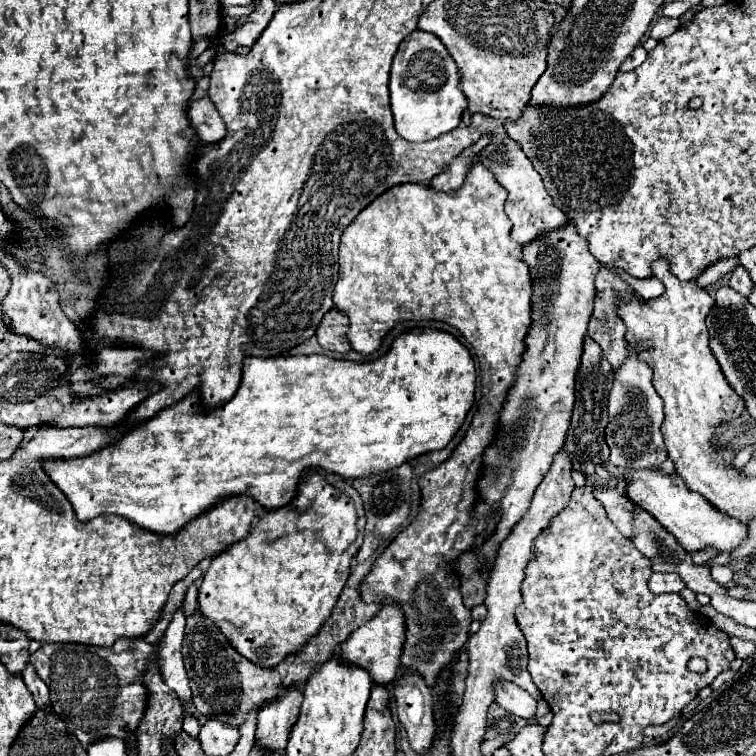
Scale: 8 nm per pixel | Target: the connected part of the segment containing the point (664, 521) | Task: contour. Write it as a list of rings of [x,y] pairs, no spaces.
[[[646,468],[646,470],[632,470],[628,472],[628,498],[636,502],[638,506],[644,506],[668,532],[672,532],[678,540],[678,544],[688,552],[702,552],[706,548],[712,548],[716,552],[734,552],[744,544],[748,538],[748,526],[742,524],[738,518],[732,518],[714,506],[710,502],[688,490],[684,480],[680,476],[666,476],[658,468]]]

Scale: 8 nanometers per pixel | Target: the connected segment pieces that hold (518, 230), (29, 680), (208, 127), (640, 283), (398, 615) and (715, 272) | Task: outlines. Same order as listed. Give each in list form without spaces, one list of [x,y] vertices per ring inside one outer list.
[[[474,114],[470,118],[470,124],[460,124],[460,152],[470,146],[472,142],[476,142],[482,134],[486,132],[492,132],[492,140],[490,144],[480,152],[480,162],[496,176],[498,184],[508,192],[508,198],[506,198],[506,214],[512,222],[512,240],[518,242],[520,246],[526,246],[530,242],[534,242],[538,236],[542,234],[548,234],[552,230],[560,230],[564,226],[570,224],[568,216],[558,210],[554,204],[552,204],[552,198],[548,196],[544,184],[542,184],[542,178],[540,174],[534,170],[532,162],[526,158],[526,154],[522,152],[522,148],[508,138],[506,130],[504,130],[504,124],[496,118],[488,118],[488,116],[482,116],[482,114]]]
[[[32,662],[26,664],[22,676],[24,676],[24,682],[26,682],[28,690],[34,694],[34,700],[36,700],[38,708],[44,708],[48,704],[48,686],[44,684],[42,678],[38,678],[36,668],[32,668]]]
[[[210,98],[192,102],[188,106],[188,118],[190,118],[190,126],[204,144],[220,142],[224,138],[224,122],[216,106],[210,102]]]
[[[600,264],[600,268],[608,268],[608,270],[612,270],[614,274],[618,274],[638,296],[642,296],[642,298],[658,298],[662,292],[664,292],[664,286],[662,286],[662,282],[660,280],[656,280],[656,278],[632,278],[628,272],[624,272],[624,270],[618,270],[616,266],[608,266],[608,264]]]
[[[398,602],[382,606],[382,610],[364,626],[354,630],[350,638],[340,646],[340,654],[346,662],[362,666],[370,672],[370,678],[382,686],[388,686],[400,670],[400,654],[404,650],[404,614]]]
[[[724,258],[724,262],[714,262],[712,266],[708,266],[708,270],[704,270],[704,274],[700,274],[700,278],[696,280],[698,282],[698,286],[702,286],[702,288],[706,288],[706,286],[710,286],[712,282],[716,282],[718,278],[722,278],[722,276],[726,276],[734,266],[738,266],[740,262],[738,262],[738,258]]]

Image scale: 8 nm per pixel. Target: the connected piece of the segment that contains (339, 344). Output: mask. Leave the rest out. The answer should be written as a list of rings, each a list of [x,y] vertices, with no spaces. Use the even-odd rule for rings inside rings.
[[[332,308],[328,314],[324,314],[324,318],[316,330],[316,338],[318,338],[320,346],[326,350],[348,352],[350,342],[346,338],[346,330],[348,330],[348,316],[344,312]]]

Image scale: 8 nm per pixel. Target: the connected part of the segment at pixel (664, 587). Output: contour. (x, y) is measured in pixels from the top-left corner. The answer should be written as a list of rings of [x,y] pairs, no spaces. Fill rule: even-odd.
[[[654,572],[648,586],[650,586],[650,590],[654,594],[664,594],[664,592],[680,592],[684,588],[684,582],[682,582],[682,578],[678,574]]]

